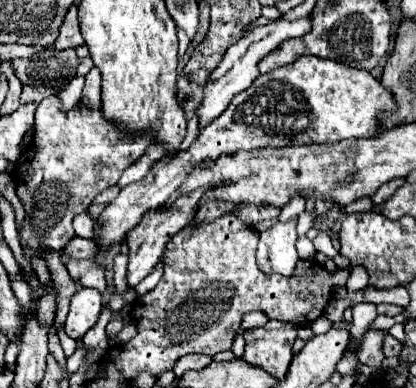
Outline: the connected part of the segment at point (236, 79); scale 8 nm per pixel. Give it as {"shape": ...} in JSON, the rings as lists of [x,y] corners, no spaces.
{"shape":[[[304,16],[304,18],[298,18],[298,20],[274,20],[266,26],[258,26],[254,28],[248,36],[240,38],[234,46],[228,48],[226,56],[222,58],[220,66],[212,72],[206,88],[204,88],[204,98],[202,98],[202,104],[198,106],[196,110],[196,116],[200,118],[200,124],[206,126],[210,124],[210,120],[218,118],[220,112],[224,108],[228,108],[230,100],[236,96],[236,92],[244,92],[246,88],[250,88],[250,84],[260,76],[260,70],[258,70],[258,62],[262,58],[266,58],[270,52],[274,52],[274,48],[280,48],[282,42],[290,40],[290,38],[302,38],[306,36],[306,32],[310,32],[312,24],[310,24],[310,16]]]}

